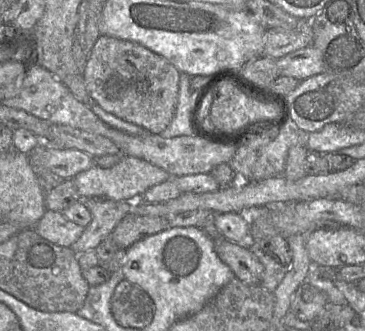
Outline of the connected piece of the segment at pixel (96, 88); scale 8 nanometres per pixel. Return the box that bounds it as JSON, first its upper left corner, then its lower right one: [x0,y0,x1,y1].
[83,35,180,134]

